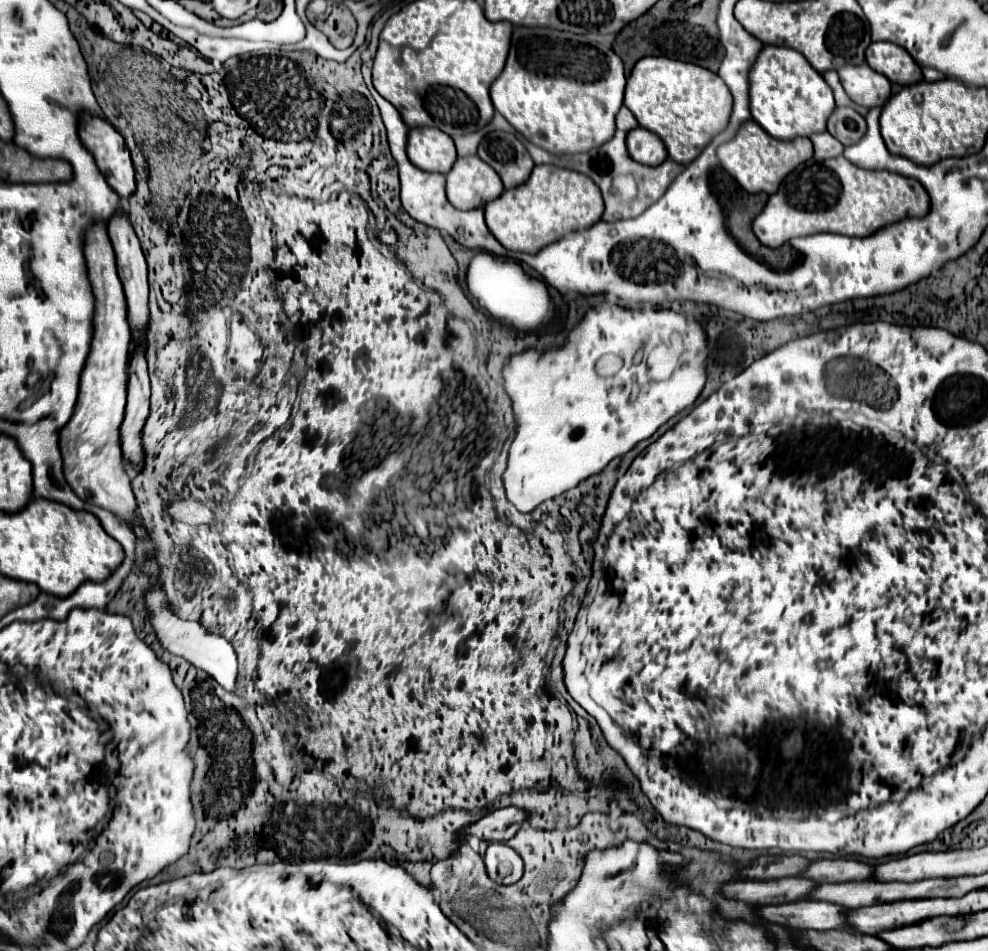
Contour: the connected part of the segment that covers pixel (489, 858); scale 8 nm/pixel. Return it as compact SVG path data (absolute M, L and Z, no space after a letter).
M491 843L487 847L487 853L483 857L487 875L501 885L511 885L517 879L521 879L523 863L521 857L505 843Z

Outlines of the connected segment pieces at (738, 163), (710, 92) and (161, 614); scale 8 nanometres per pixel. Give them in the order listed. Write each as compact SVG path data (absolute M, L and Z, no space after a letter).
M753 119L745 121L737 135L717 147L717 157L723 165L723 169L737 179L737 183L749 191L749 193L775 193L781 179L793 171L799 163L813 157L813 145L807 137L797 137L793 141L779 141L771 137L767 131L763 131Z
M669 57L639 59L625 87L625 107L643 129L659 135L669 157L683 165L691 163L705 145L727 127L731 105L731 93L717 73Z
M147 553L147 561L141 567L141 571L151 579L151 589L145 593L145 607L149 611L151 627L155 631L159 643L163 645L163 649L167 649L173 655L183 657L185 661L189 661L197 669L209 673L225 691L235 695L235 689L237 689L237 655L235 655L233 645L225 637L207 631L201 623L197 623L197 621L183 621L171 611L171 607L167 603L167 597L165 597L165 593L161 589L161 583L159 583L161 565L157 563L157 557L153 553Z

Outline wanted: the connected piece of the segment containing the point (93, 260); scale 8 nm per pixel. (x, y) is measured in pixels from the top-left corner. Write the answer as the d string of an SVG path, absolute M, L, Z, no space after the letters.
M97 221L85 231L85 261L87 273L95 295L93 315L93 343L81 373L77 407L69 423L59 433L59 447L63 455L65 479L73 491L93 505L109 509L129 527L133 525L133 513L137 513L137 501L131 491L131 479L123 465L121 433L119 427L125 417L127 405L127 363L131 349L131 329L127 323L127 305L121 279L117 275L115 251L105 231L105 223Z

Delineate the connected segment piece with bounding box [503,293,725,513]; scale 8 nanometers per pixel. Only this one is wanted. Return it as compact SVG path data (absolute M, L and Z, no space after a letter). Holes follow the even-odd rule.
M595 293L595 295L585 295L587 297L587 303L589 303L589 311L581 313L579 316L584 316L577 325L569 332L565 343L561 347L549 347L545 351L539 351L539 349L525 349L523 353L517 353L517 355L511 355L507 361L505 361L505 367L503 367L503 379L505 379L505 393L507 397L511 399L511 407L513 407L513 417L515 417L515 439L509 447L509 459L507 459L507 469L503 473L503 485L505 485L505 493L507 493L507 501L519 511L519 513L533 513L543 501L547 499L555 499L559 497L561 493L567 493L569 489L577 487L581 481L601 473L609 461L613 461L615 457L623 457L625 453L629 453L637 443L649 439L663 423L667 423L671 417L675 417L679 411L683 411L685 407L693 405L697 401L697 397L701 395L705 383L707 383L707 359L709 359L709 339L707 339L707 333L703 331L703 327L699 325L699 321L691 319L688 314L701 314L705 313L703 308L705 307L716 307L720 309L725 309L725 307L719 307L719 305L711 305L711 303L695 303L695 301L661 301L661 303L635 303L635 301L623 301L615 295L605 295L605 293ZM673 311L675 313L683 313L679 315L679 321L673 325ZM673 329L679 329L679 335L683 339L683 357L691 357L691 361L681 361L679 359L679 367L675 369L675 373L671 375L671 379L667 381L649 381L647 379L647 365L645 365L645 359L641 363L631 363L631 359L635 359L637 351L643 349L643 353L647 355L649 351L645 349L645 343L647 341L653 341L657 339L655 335L659 335L661 331L673 331ZM607 353L613 353L613 355L619 355L627 361L625 369L619 371L615 377L601 377L597 375L595 371L595 363L607 355Z

